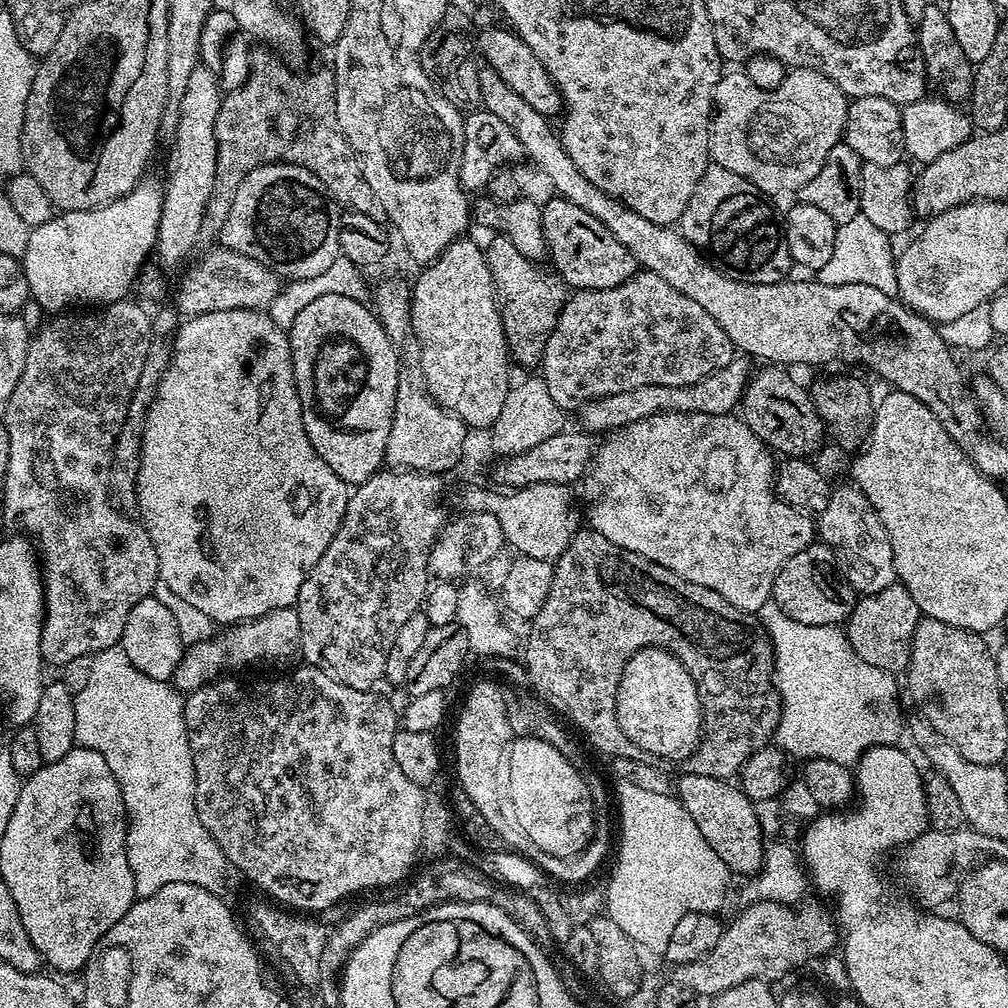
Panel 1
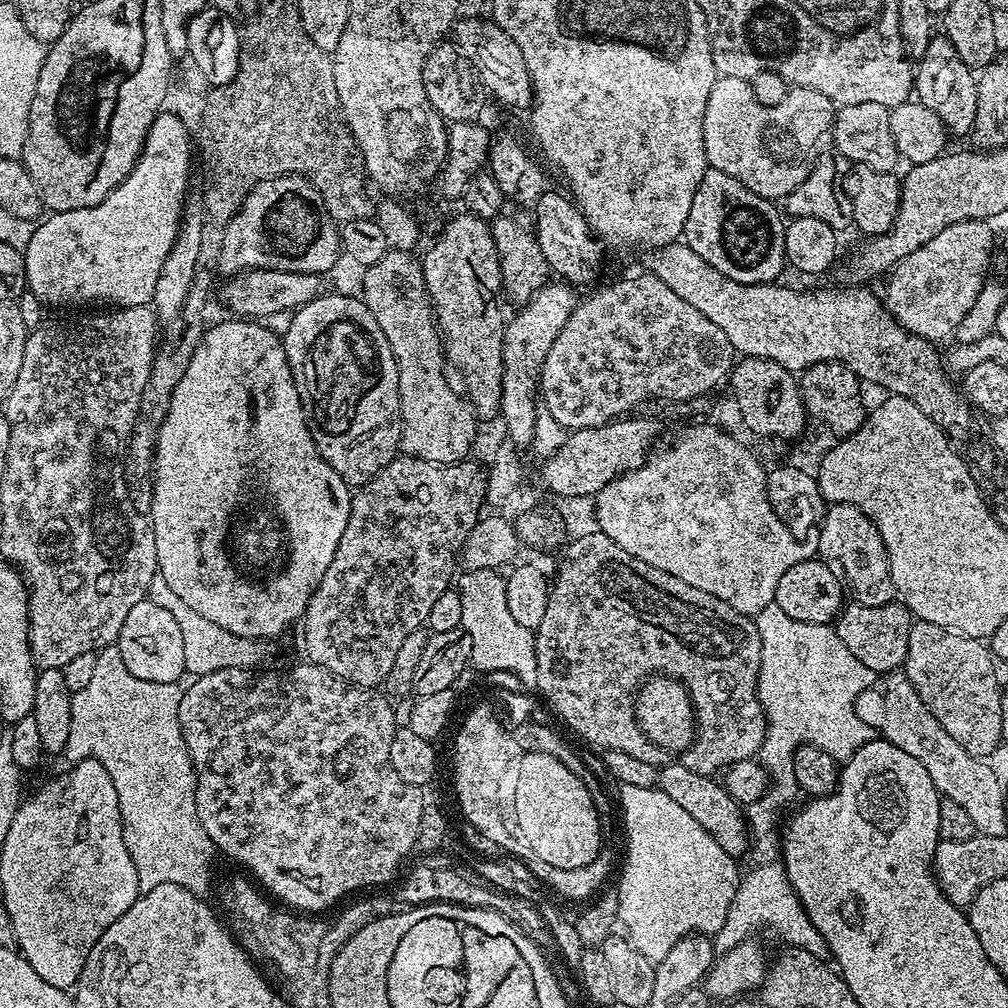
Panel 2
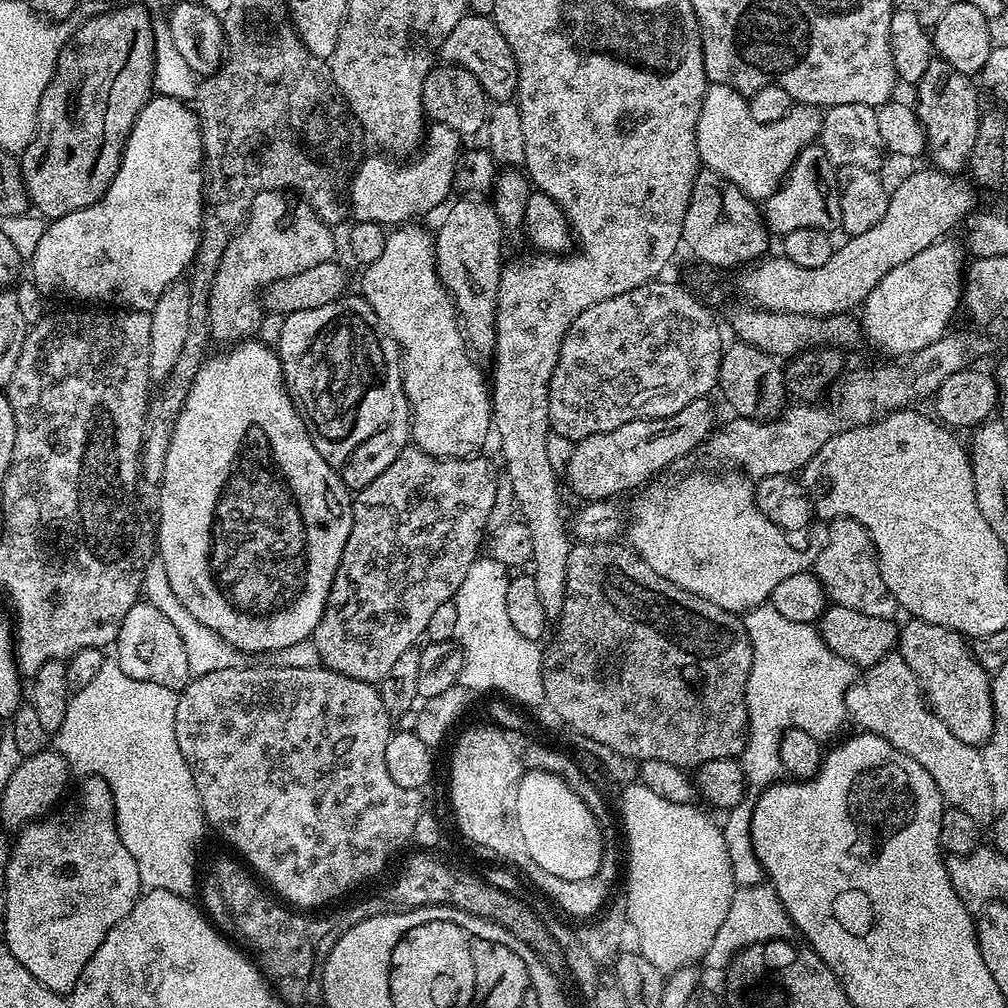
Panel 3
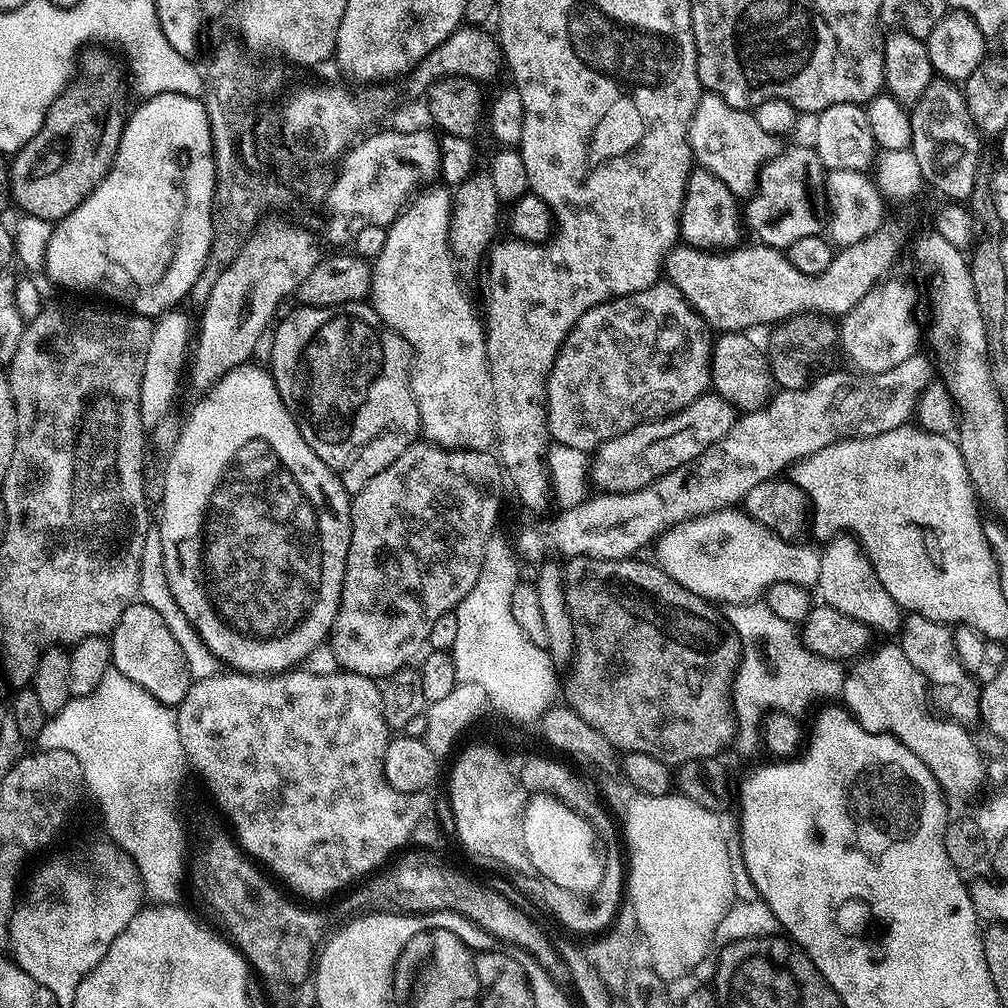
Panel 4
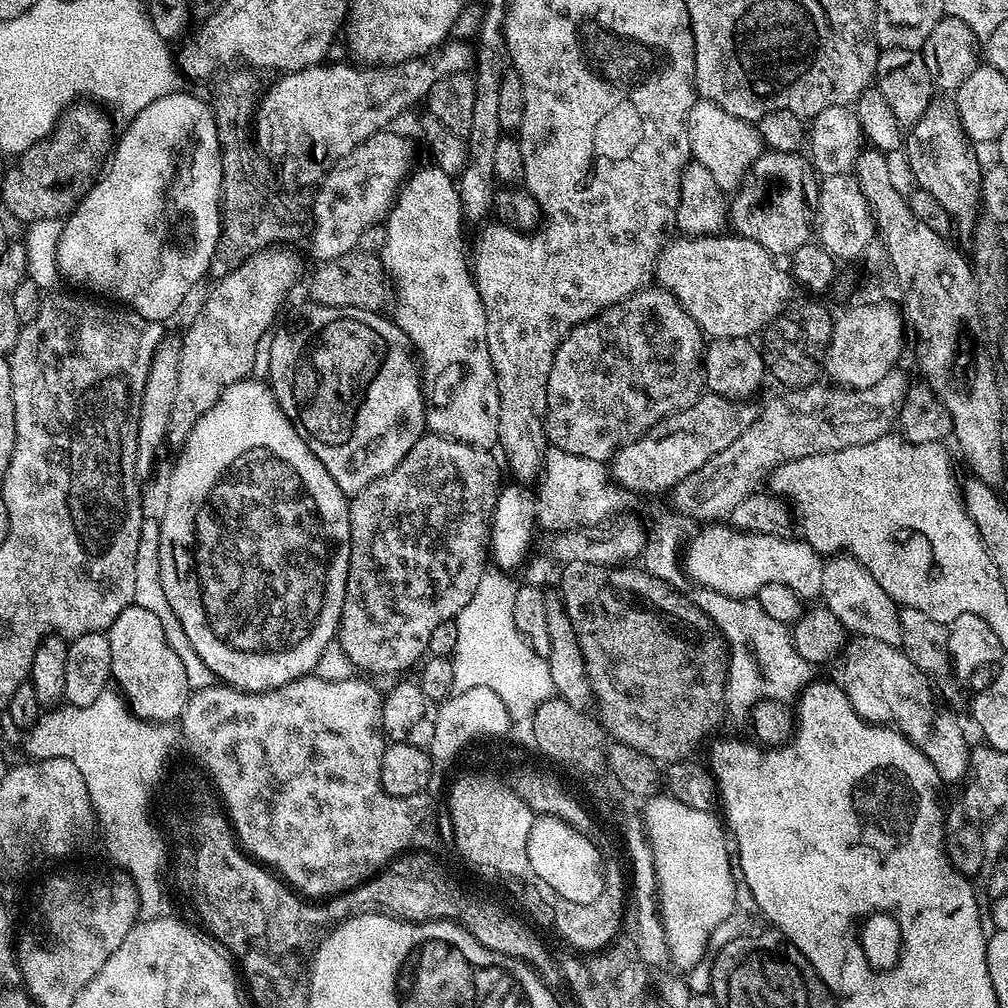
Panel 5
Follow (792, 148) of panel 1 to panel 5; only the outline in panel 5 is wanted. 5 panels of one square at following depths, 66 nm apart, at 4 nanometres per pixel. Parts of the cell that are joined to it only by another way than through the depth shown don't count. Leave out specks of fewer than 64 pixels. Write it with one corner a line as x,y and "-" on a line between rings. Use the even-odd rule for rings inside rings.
703,98
697,99
696,105
690,110
686,138
692,147
695,163
710,170
710,178
718,182
725,194
735,193
743,185
748,173
752,171
752,164
766,148
764,141
760,139
760,129
755,123
734,114
726,114
720,104

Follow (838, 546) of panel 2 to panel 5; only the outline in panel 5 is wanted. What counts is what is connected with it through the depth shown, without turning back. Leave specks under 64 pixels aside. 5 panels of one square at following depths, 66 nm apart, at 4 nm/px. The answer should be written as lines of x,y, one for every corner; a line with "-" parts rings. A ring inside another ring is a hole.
832,554
824,560
820,596
823,607
828,608
830,614
834,614
834,618
838,618
838,622
842,622
849,633
857,637
869,636
888,644
900,644
900,608
892,601
890,594
886,594
886,590
874,582
874,574
870,574
870,570
866,570
850,554

